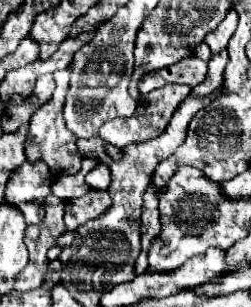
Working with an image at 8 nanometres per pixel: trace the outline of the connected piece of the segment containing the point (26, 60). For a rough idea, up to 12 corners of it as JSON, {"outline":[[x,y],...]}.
{"outline":[[30,36],[20,42],[20,64],[34,62],[40,54]]}

